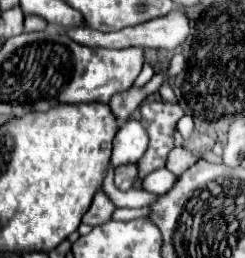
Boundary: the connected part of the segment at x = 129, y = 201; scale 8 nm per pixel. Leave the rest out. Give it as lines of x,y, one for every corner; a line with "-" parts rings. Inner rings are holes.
110,166
102,190
108,194
108,198
110,198
118,208
120,208
120,206
126,206
126,208
142,208
142,206
148,206
148,204
154,204
154,202
156,202
158,196
152,194
152,192
150,192
150,198
136,198
138,192
120,192
120,190
114,186
112,176
114,176
114,168

